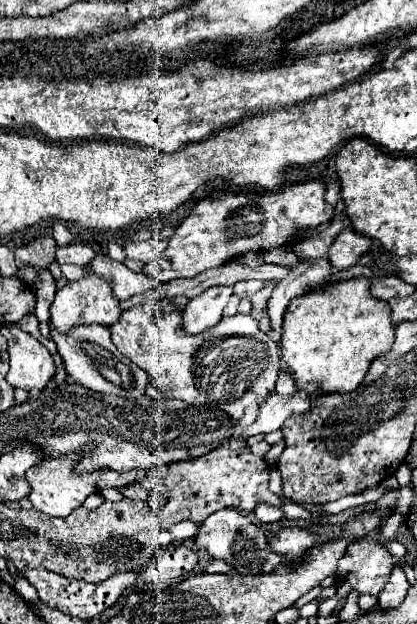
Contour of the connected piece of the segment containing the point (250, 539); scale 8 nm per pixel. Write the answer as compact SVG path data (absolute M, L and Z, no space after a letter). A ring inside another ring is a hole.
M219 509L217 513L209 515L203 523L199 533L193 537L191 545L197 551L203 551L205 555L213 559L221 559L231 567L233 575L261 575L261 567L267 559L267 537L263 529L249 521L249 517L241 515L237 509Z

